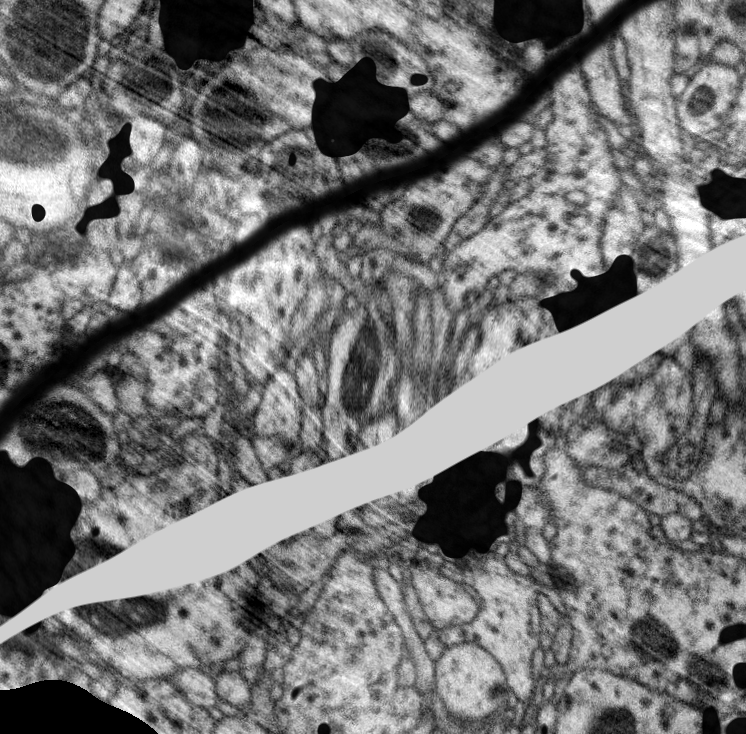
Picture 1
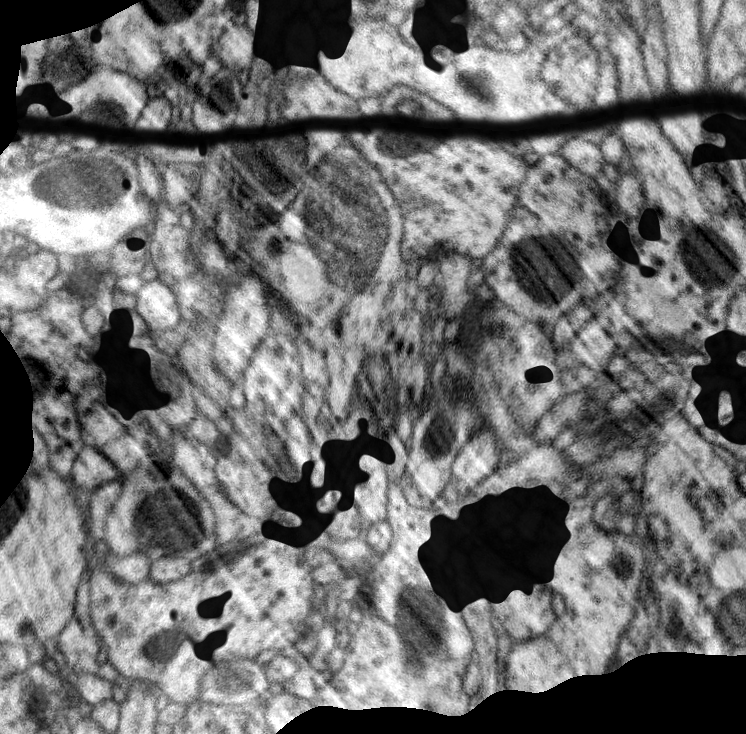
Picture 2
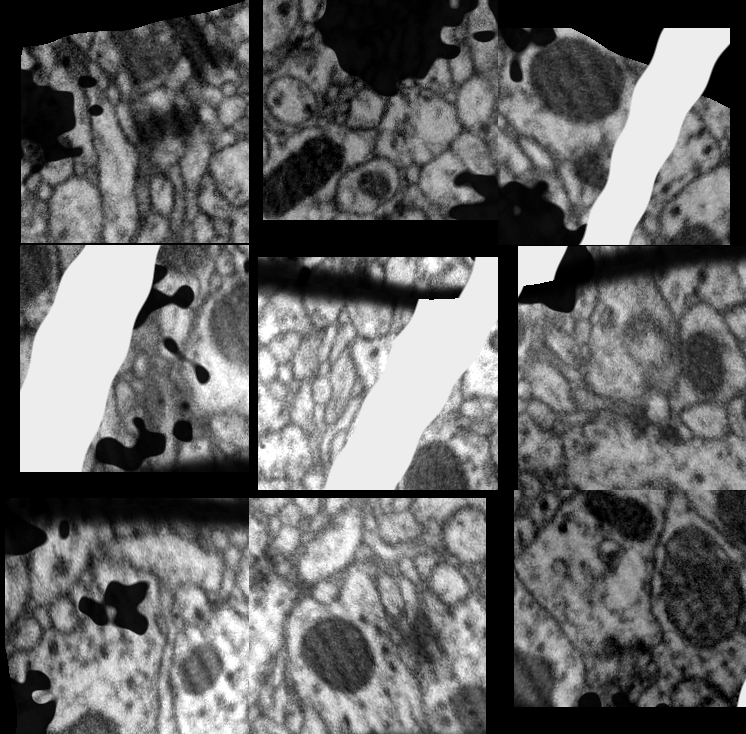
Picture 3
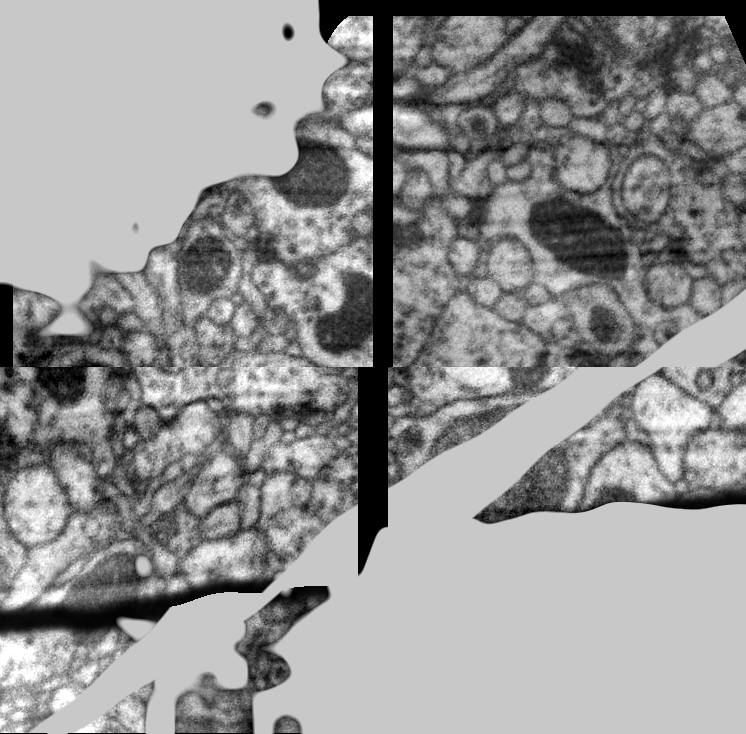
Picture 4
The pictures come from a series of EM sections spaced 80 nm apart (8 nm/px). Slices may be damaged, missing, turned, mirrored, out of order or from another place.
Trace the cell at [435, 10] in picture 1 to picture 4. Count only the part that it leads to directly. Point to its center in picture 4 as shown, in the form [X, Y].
[667, 285]

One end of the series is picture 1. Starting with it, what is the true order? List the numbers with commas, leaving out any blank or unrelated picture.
1, 2, 3, 4

